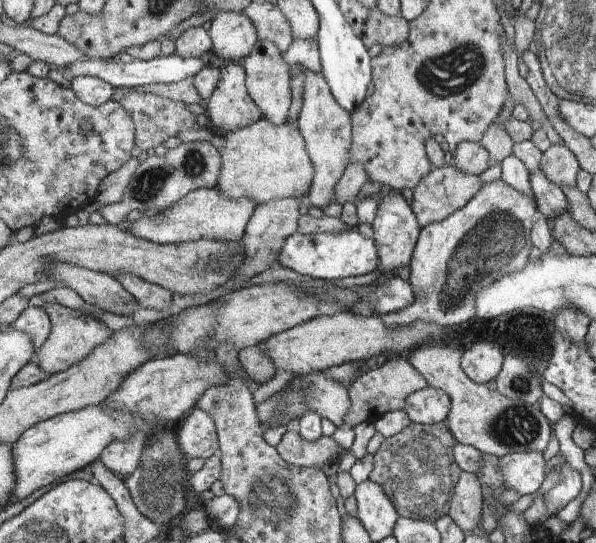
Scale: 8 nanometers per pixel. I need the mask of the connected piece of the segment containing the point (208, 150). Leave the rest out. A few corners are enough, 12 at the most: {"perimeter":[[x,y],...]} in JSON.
{"perimeter":[[189,141],[139,164],[119,203],[100,214],[121,226],[132,212],[163,212],[215,188],[223,159]]}

